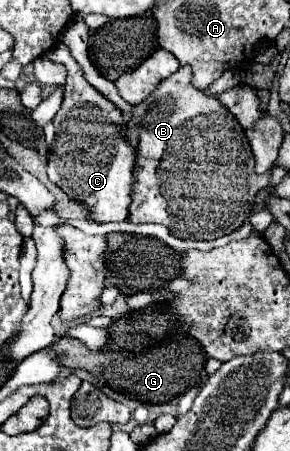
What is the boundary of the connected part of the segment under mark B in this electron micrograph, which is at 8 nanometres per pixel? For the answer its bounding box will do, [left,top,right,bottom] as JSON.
[63,18,269,240]

